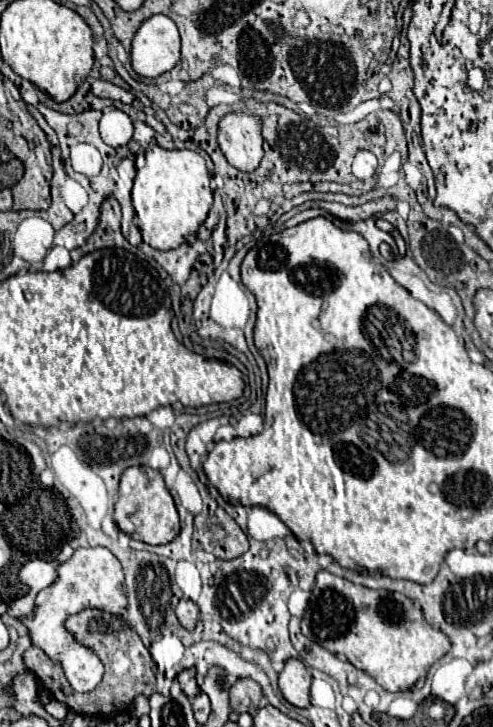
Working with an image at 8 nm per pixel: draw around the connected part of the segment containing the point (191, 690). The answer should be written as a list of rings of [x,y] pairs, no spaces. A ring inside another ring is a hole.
[[[189,668],[189,670],[179,672],[177,682],[179,682],[181,690],[183,690],[183,692],[185,692],[189,698],[199,694],[199,686],[197,686],[197,680],[195,680],[195,668]]]

